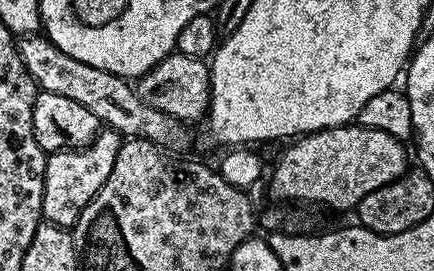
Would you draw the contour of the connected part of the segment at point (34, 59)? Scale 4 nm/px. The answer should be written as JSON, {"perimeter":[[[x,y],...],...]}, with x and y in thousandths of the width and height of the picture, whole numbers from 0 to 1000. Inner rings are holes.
{"perimeter":[[[99,125],[44,137],[41,173],[51,229],[78,288],[92,339],[143,347],[143,362],[164,362],[168,376],[182,376],[187,391],[198,391],[198,406],[207,406],[207,421],[217,421],[217,435],[230,443],[233,461],[247,465],[256,483],[274,487],[279,506],[341,517],[362,539],[399,531],[406,546],[419,542],[431,524],[433,487],[424,476],[431,469],[392,421],[373,421],[373,406],[355,406],[355,391],[336,391],[336,376],[327,376],[327,362],[313,354],[311,321],[286,284],[253,273],[244,258],[226,258],[226,244],[198,244],[198,229],[180,229],[180,214],[161,214],[161,199],[143,199],[143,185],[134,185],[134,170],[118,162],[111,137]]]}

